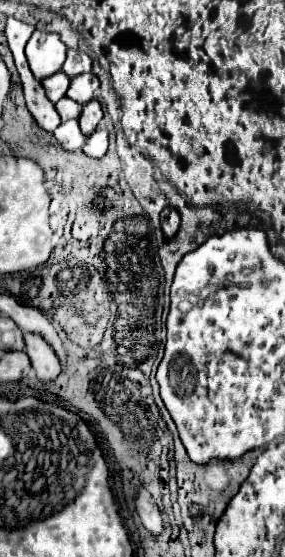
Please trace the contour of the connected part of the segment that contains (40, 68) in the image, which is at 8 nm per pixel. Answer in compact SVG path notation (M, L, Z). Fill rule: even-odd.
M33 31L31 39L27 41L25 55L29 61L29 67L35 75L35 79L45 79L53 73L57 73L65 63L67 47L59 39L57 33L43 33Z

